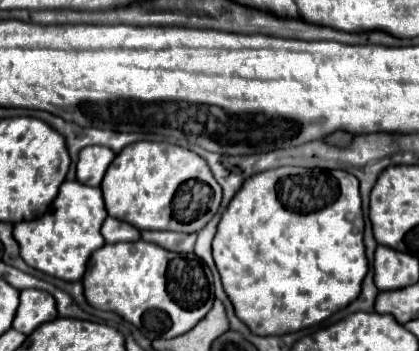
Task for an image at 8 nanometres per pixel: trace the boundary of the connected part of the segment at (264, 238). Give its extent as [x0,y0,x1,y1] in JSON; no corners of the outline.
[213,167,367,335]

